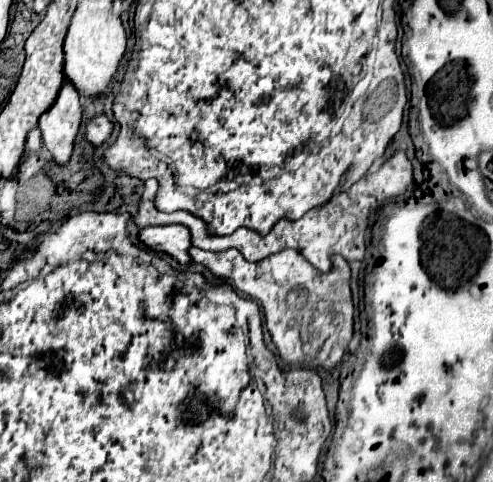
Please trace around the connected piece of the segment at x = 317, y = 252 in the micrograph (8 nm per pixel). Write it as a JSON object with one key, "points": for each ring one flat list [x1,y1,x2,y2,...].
{"points":[[396,151,386,163,380,165,378,171,374,173,366,173,360,181,356,181,350,189,344,191,336,191,334,197,328,201,328,205,320,205,316,209,310,209,308,213,304,213,304,217,296,219,296,221,288,221,288,219,280,219,270,233,260,235,252,229,236,229,232,235,212,235,208,231,208,223,202,221,202,217,194,217,188,211,174,211,174,213,164,213,158,211,154,205,156,193,158,193,158,179,148,179,146,181,146,189,142,193,142,201,140,201,140,211,136,213,134,221,138,223,138,227,154,227,154,225,168,225,168,223,182,223,190,229,192,233,192,241,196,247,204,249,204,251,224,251,224,249,238,249,246,261,260,261,276,251,288,249,288,245,296,245,296,251,304,257,304,253,308,253,308,257,304,257,308,263,312,263,316,269,320,271,332,271,332,255,344,255,348,261,364,261,366,255,366,229,368,223,372,219,372,215,386,205,390,199,404,195,408,191,408,187,414,183,414,175,412,175,412,163,406,157,404,151]]}

